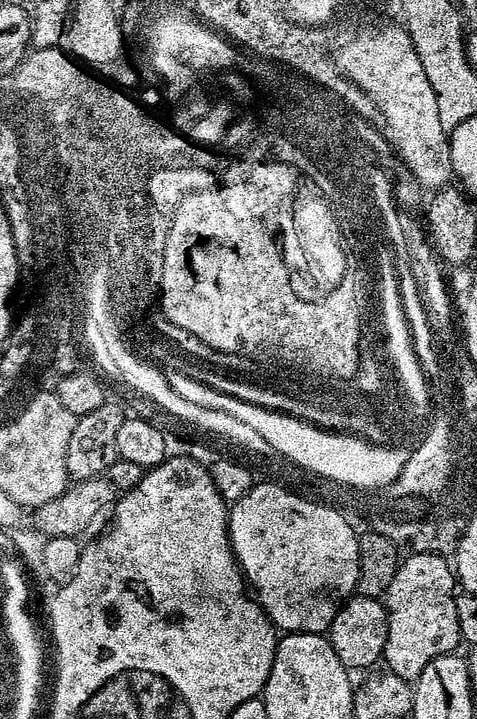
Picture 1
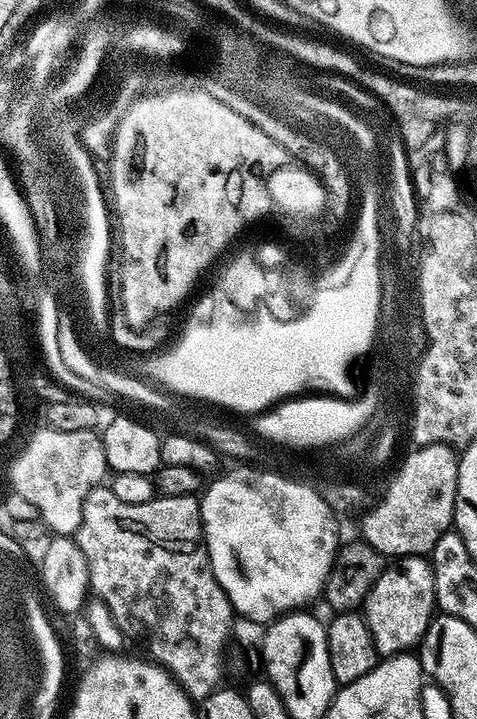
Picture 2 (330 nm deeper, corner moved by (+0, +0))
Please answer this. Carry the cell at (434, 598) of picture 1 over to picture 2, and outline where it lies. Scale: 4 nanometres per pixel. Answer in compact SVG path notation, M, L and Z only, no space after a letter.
M401 556L389 563L362 605L362 615L370 626L376 651L384 658L415 649L423 640L436 611L434 574L431 563L423 556Z

